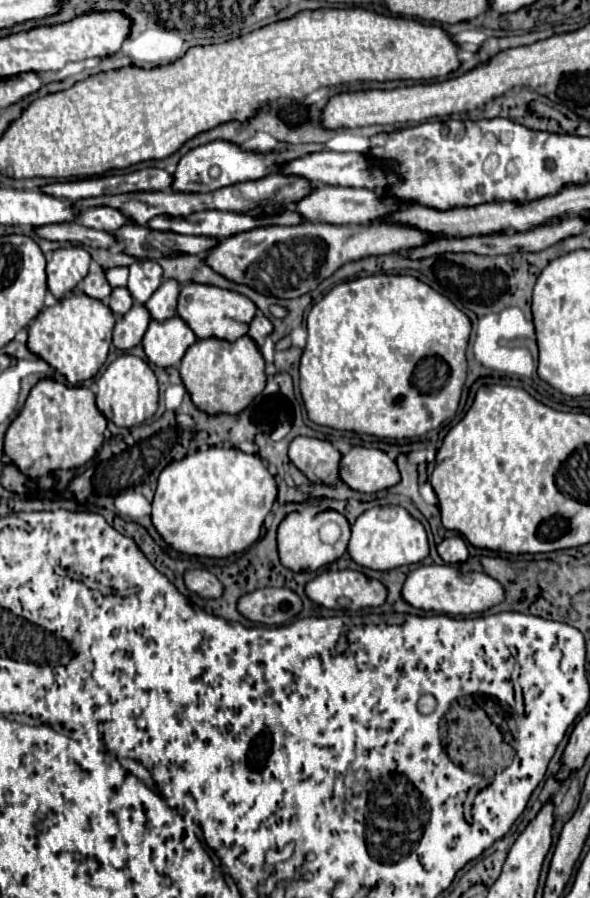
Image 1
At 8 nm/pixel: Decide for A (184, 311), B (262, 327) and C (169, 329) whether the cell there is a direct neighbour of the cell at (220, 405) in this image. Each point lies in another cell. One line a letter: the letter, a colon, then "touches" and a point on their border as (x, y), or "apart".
A: touches (221, 339)
B: touches (253, 340)
C: touches (185, 352)

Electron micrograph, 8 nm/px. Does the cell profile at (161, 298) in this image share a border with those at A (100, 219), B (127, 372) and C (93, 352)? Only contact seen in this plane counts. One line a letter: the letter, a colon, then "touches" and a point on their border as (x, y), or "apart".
A: apart
B: apart
C: apart

